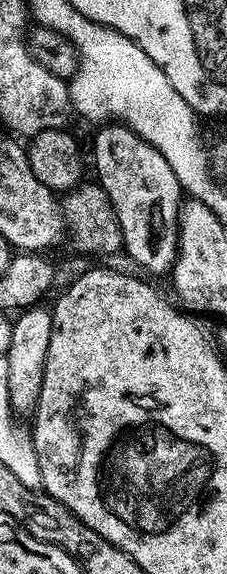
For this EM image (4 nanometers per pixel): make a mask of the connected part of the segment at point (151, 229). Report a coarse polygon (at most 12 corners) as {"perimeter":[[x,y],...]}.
{"perimeter":[[128,125],[93,140],[124,253],[153,274],[177,258],[178,178]]}

